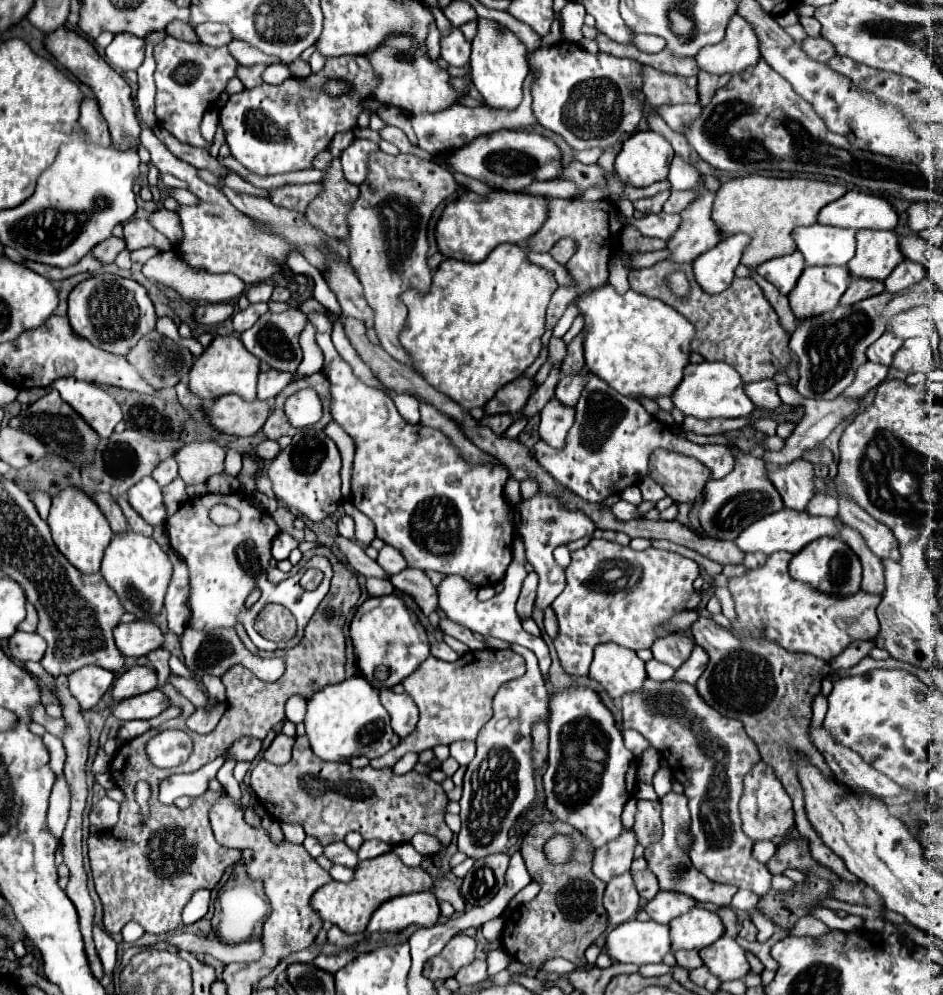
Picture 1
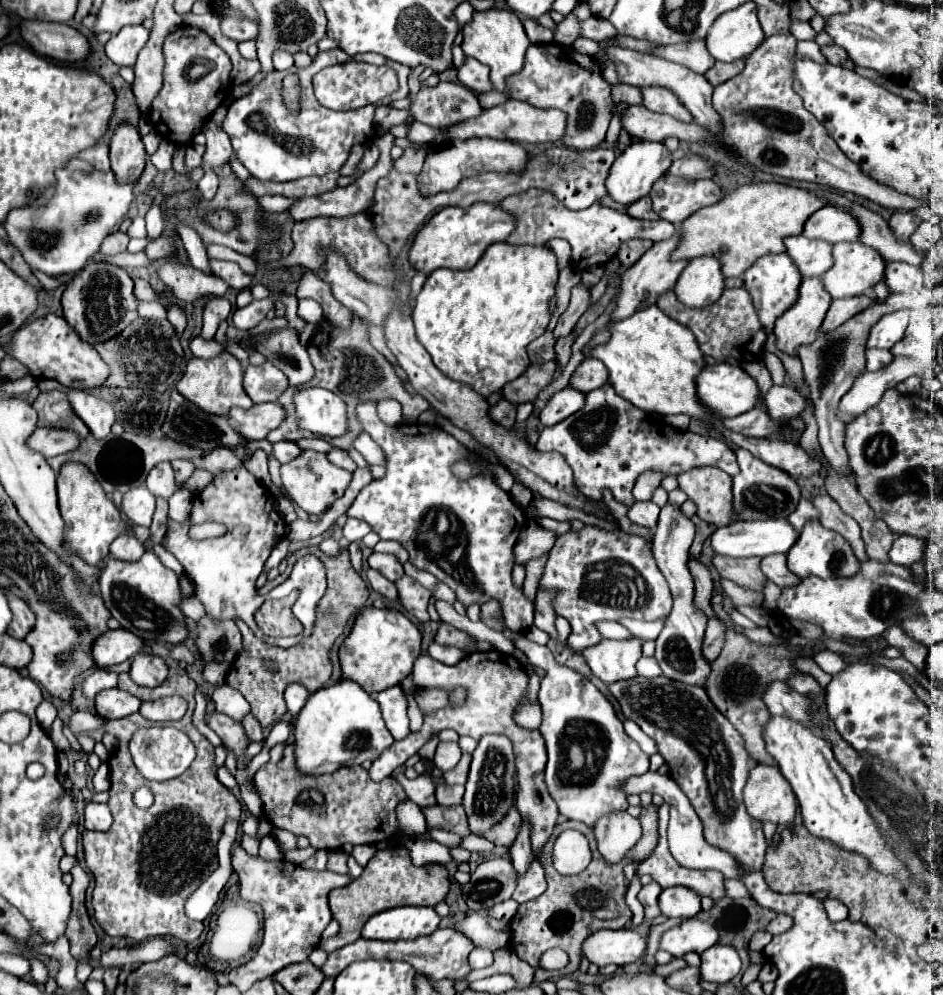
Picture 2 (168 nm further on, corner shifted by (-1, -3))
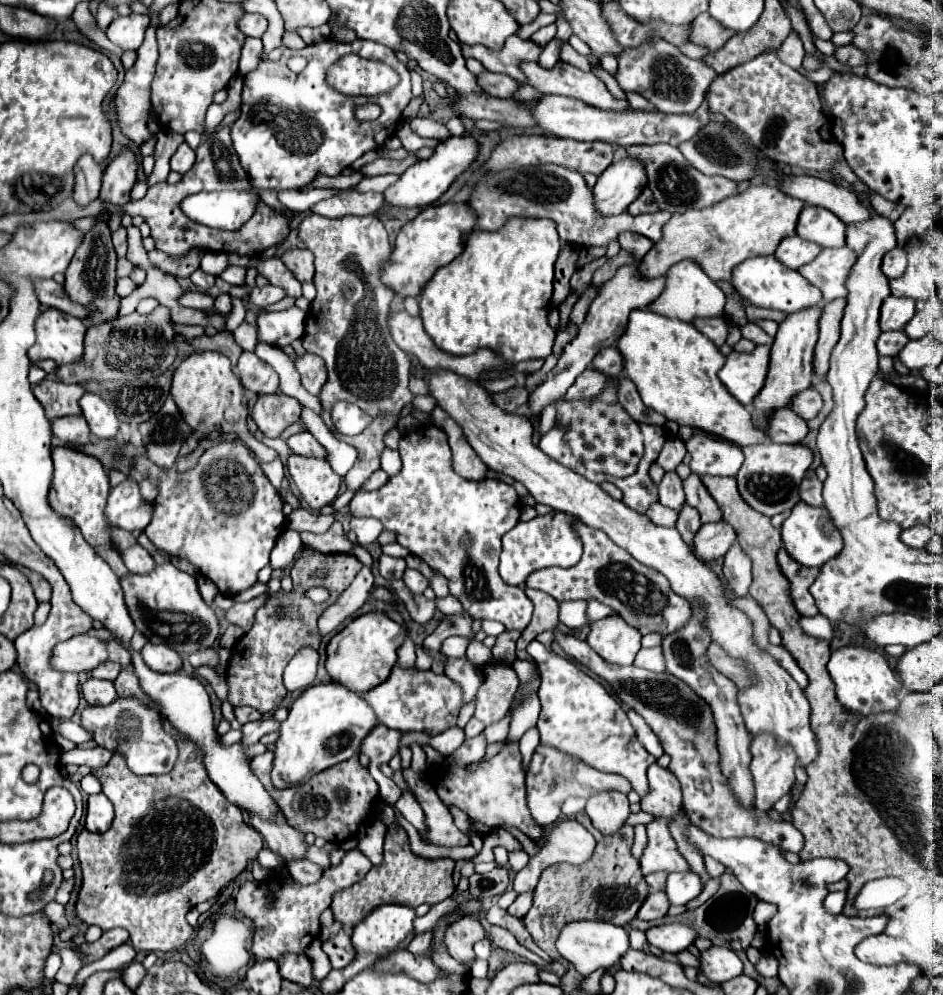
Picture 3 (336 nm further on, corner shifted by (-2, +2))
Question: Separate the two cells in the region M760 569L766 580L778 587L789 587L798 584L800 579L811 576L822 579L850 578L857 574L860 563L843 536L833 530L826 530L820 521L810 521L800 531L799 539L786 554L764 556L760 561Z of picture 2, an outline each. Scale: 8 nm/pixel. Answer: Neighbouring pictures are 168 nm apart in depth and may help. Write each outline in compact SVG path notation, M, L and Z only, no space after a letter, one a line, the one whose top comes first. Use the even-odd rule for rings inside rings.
M810 521L804 526L795 545L786 552L786 558L788 570L799 579L811 576L822 579L850 578L860 569L860 563L849 542L837 532L826 530L820 521Z
M786 554L764 556L760 561L760 569L766 580L770 580L778 587L794 586L800 582L797 576L788 570Z

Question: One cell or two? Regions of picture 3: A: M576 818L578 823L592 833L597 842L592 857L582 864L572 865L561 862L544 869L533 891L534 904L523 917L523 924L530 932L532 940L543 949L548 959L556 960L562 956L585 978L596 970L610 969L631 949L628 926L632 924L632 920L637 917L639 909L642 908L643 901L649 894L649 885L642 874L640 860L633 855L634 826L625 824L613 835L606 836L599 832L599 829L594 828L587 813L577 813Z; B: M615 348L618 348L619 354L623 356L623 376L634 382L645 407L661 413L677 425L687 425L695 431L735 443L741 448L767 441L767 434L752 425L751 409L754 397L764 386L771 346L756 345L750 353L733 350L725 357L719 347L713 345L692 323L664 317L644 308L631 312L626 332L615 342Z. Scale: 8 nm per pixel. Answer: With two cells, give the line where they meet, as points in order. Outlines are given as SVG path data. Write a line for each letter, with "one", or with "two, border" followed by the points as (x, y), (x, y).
A: two, border (627, 927), (602, 919), (571, 920), (559, 932), (555, 941), (555, 947), (560, 956)
B: two, border (726, 357), (723, 365), (717, 372), (718, 379), (741, 404), (750, 409)

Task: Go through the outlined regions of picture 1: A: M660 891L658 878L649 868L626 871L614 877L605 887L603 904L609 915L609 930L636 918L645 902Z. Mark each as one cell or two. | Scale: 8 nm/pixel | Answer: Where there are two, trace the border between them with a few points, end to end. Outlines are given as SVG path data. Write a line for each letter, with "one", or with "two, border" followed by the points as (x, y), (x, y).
A: two, border (633, 872), (633, 882), (637, 894), (643, 903)

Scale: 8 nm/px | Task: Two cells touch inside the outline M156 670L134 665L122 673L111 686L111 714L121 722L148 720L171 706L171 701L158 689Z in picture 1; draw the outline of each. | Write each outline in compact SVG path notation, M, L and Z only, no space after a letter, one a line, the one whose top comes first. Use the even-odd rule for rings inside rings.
M134 665L122 673L111 686L113 702L128 699L159 687L156 670L145 665Z
M156 688L147 691L147 693L123 699L123 702L113 702L110 710L116 719L121 722L128 722L131 720L152 719L170 706L171 701Z

